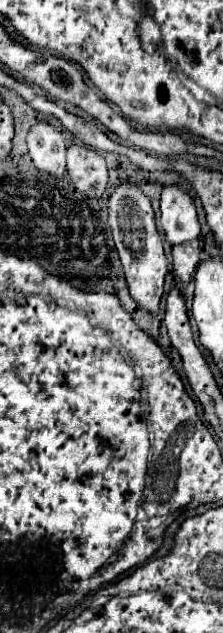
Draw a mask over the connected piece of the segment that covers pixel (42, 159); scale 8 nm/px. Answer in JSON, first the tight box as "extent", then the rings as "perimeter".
{"extent":[27,123,67,179],"perimeter":[[[45,123],[31,127],[27,135],[27,145],[29,155],[41,173],[47,173],[49,177],[55,179],[61,179],[65,175],[67,143],[65,137],[55,127]]]}

